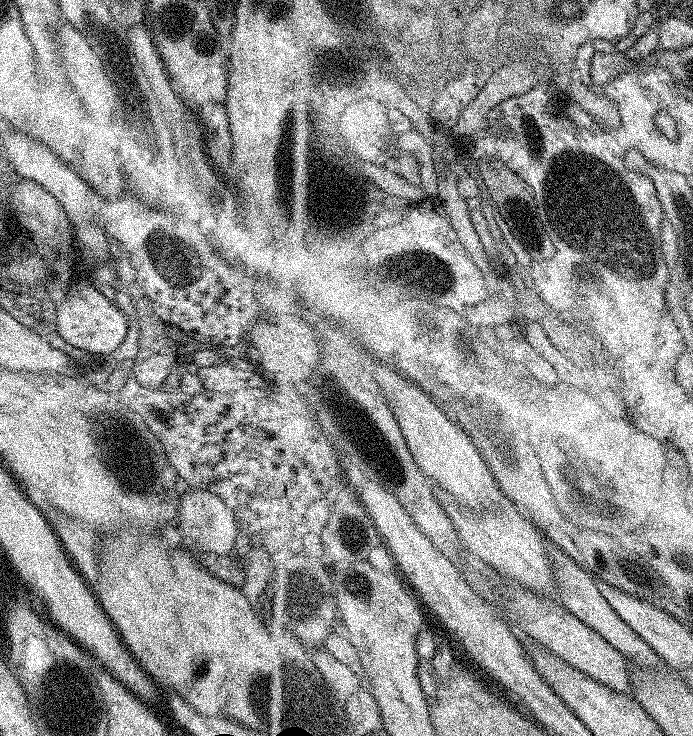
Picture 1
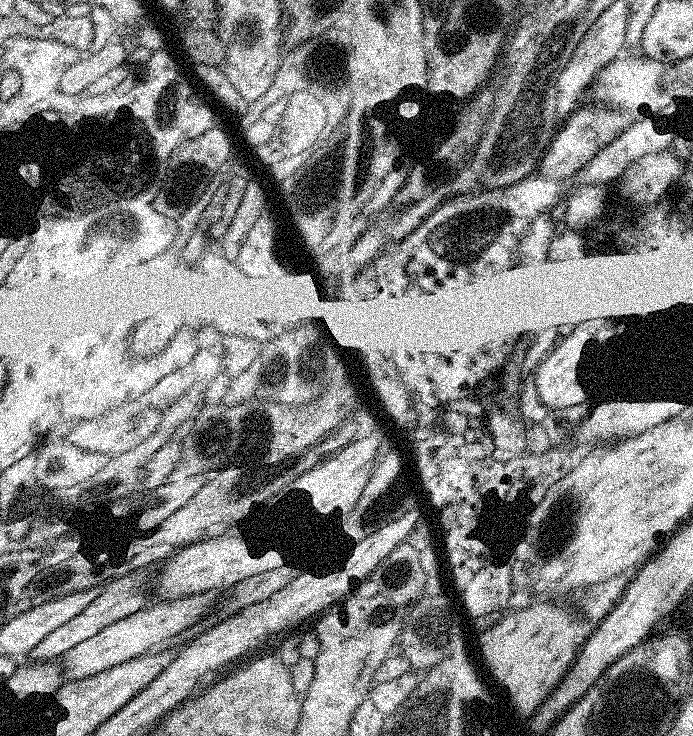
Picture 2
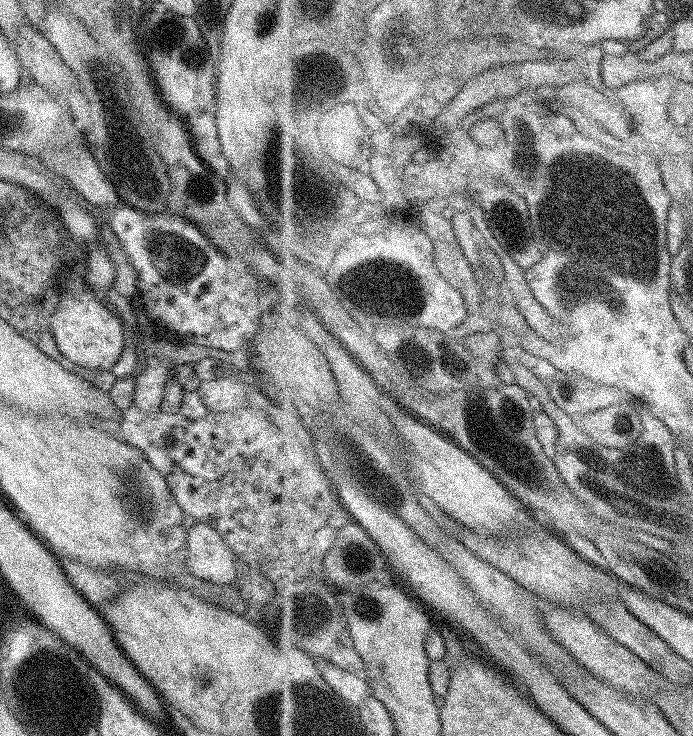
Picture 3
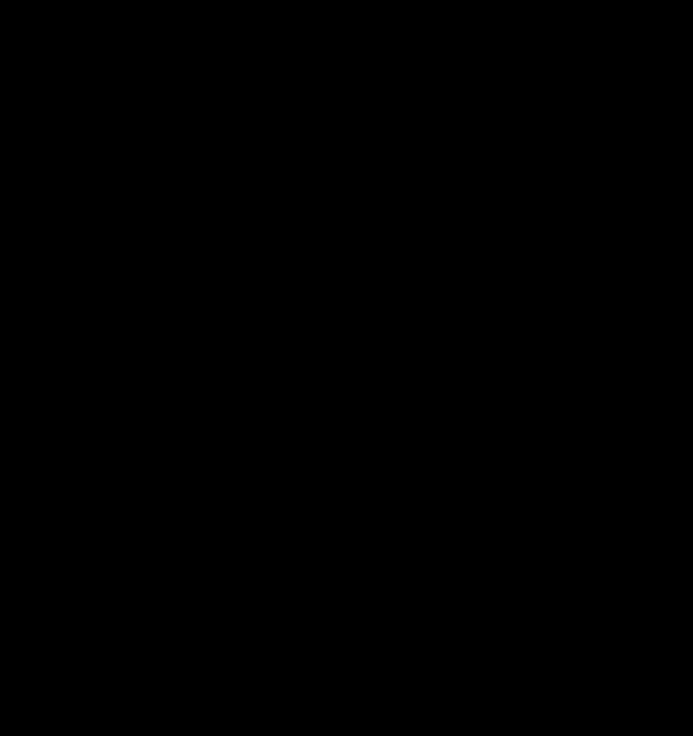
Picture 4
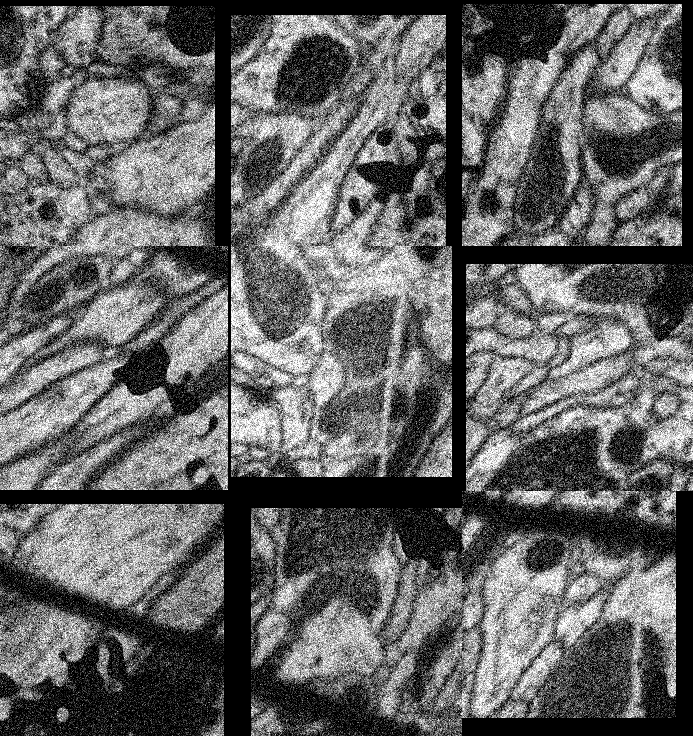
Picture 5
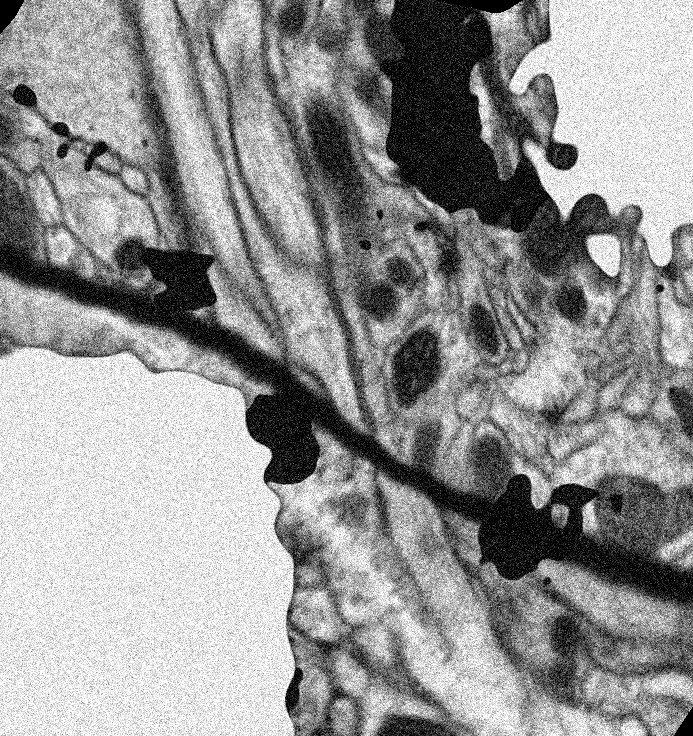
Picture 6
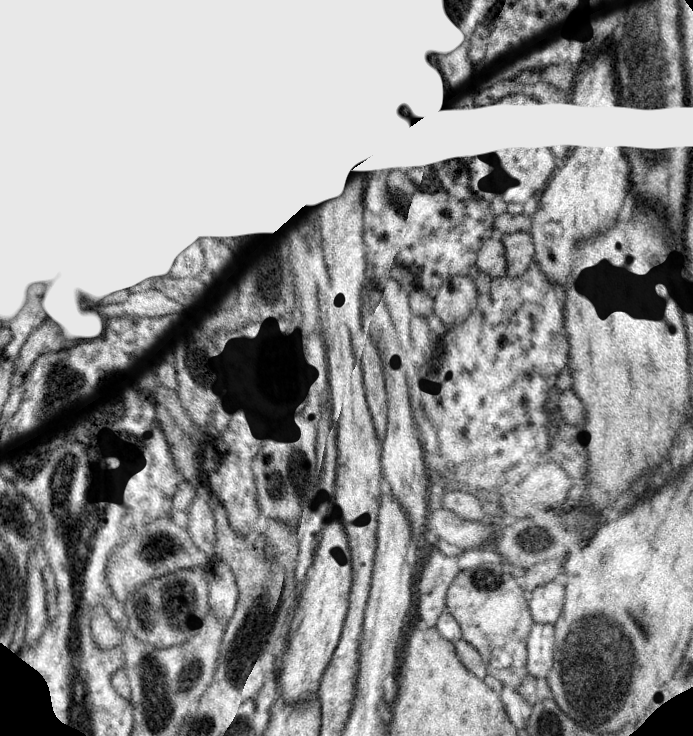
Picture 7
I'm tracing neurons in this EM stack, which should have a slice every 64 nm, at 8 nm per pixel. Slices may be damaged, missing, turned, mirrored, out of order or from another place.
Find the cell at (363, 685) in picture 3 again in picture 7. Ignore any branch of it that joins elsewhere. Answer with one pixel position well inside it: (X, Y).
(547, 600)

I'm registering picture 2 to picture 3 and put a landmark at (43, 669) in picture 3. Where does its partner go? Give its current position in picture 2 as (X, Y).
(643, 687)

